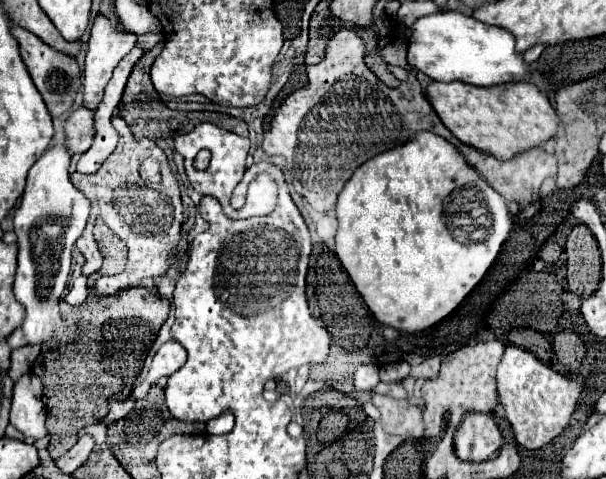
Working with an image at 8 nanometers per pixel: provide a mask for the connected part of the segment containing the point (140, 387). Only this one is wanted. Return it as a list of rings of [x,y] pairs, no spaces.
[[[167,341],[165,345],[161,345],[157,355],[153,357],[153,365],[151,365],[147,379],[134,386],[130,398],[143,399],[157,379],[173,375],[175,371],[179,371],[185,365],[185,361],[187,361],[187,353],[177,341]]]

